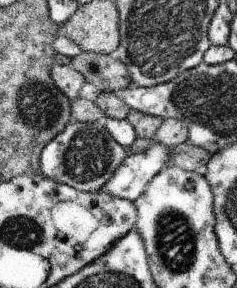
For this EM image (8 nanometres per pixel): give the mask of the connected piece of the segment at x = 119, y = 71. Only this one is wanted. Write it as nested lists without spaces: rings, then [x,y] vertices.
[[[81,51],[71,59],[70,65],[100,91],[119,93],[130,84],[126,66],[109,55]]]

